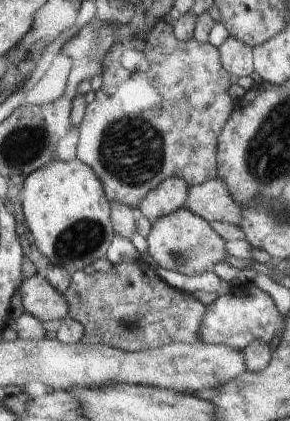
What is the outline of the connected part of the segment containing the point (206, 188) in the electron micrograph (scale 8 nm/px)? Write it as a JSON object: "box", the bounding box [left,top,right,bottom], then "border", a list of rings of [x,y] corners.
{"box":[183,177,242,226],"border":[[[219,177],[190,187],[183,207],[210,223],[222,221],[239,226],[242,221],[241,207],[229,194],[226,182]]]}

